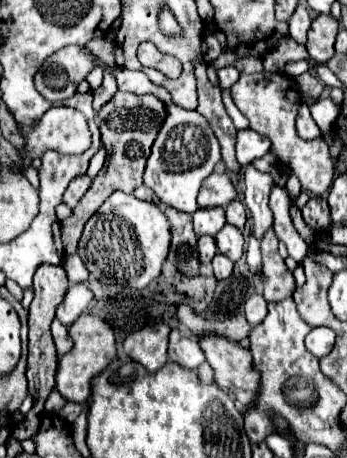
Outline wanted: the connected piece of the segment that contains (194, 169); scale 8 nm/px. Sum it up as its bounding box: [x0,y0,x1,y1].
[144,104,222,214]

